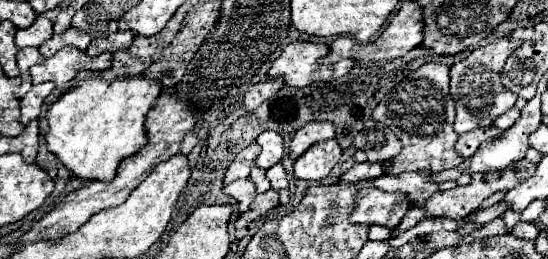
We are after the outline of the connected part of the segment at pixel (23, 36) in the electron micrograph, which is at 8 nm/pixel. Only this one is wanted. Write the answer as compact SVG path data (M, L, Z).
M36 17L28 29L18 29L16 45L22 47L40 47L46 39L52 37L52 23L46 17Z

